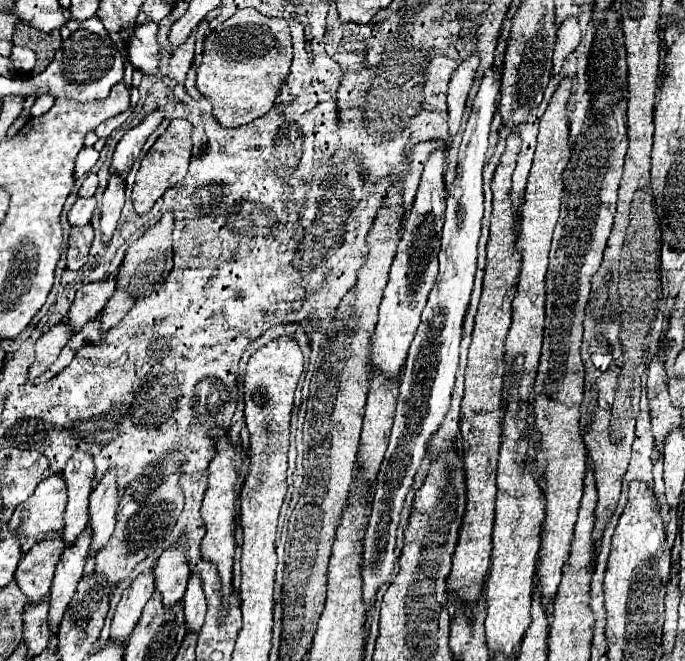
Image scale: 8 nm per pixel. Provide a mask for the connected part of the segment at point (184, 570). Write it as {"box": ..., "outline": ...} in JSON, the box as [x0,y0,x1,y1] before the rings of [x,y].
{"box":[154,547,190,609],"outline":[[[182,547],[166,549],[154,567],[154,589],[160,593],[164,609],[170,609],[182,599],[188,579],[190,569],[186,567]]]}

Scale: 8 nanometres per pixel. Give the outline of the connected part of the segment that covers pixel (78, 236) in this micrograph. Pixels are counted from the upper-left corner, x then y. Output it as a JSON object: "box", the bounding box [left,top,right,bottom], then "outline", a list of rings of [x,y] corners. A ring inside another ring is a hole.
{"box":[66,225,94,269],"outline":[[[92,225],[70,229],[68,251],[66,251],[66,267],[68,269],[80,269],[88,261],[88,249],[90,249],[92,239],[94,239]]]}

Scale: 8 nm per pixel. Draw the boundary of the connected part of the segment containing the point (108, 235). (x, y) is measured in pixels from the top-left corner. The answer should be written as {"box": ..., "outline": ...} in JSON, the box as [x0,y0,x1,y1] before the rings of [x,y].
{"box":[100,177,124,245],"outline":[[[110,177],[108,187],[104,191],[104,199],[100,205],[100,231],[102,231],[102,243],[108,245],[112,239],[112,233],[116,229],[116,221],[120,217],[124,205],[124,179]]]}

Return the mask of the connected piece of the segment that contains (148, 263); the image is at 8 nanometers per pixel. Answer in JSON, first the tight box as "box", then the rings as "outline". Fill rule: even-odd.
{"box":[100,213,174,333],"outline":[[[164,213],[162,219],[154,227],[150,227],[140,239],[136,239],[128,247],[124,261],[120,265],[120,271],[116,275],[116,283],[118,283],[116,291],[100,313],[102,333],[108,333],[110,327],[122,321],[122,317],[128,315],[128,311],[134,307],[138,297],[150,295],[154,289],[158,289],[166,281],[168,273],[172,271],[172,229],[174,229],[174,217],[172,213]]]}

